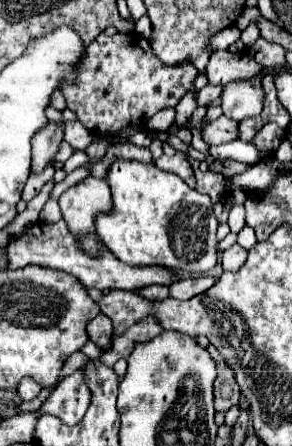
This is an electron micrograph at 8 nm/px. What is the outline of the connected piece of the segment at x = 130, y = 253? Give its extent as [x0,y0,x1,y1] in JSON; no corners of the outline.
[96,161,218,273]

